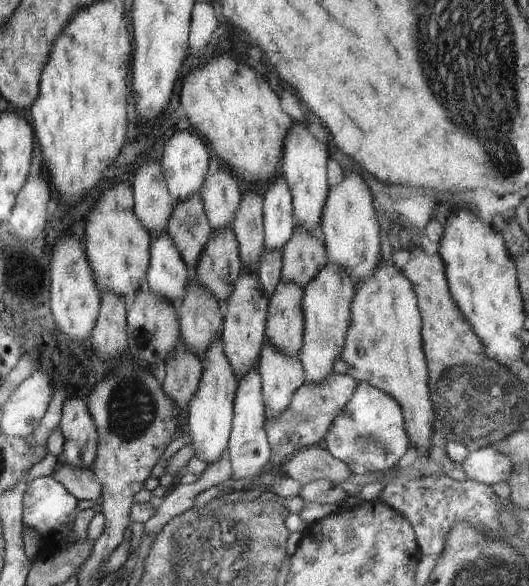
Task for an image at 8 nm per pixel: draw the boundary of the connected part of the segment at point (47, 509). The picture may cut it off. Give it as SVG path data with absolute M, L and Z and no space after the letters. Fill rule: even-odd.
M51 475L39 476L32 480L26 488L25 498L22 500L22 527L37 532L40 540L54 546L54 552L67 548L69 544L77 542L74 534L73 526L76 520L78 500L70 493L63 484L53 480ZM63 524L67 527L59 535L58 531L63 528Z

